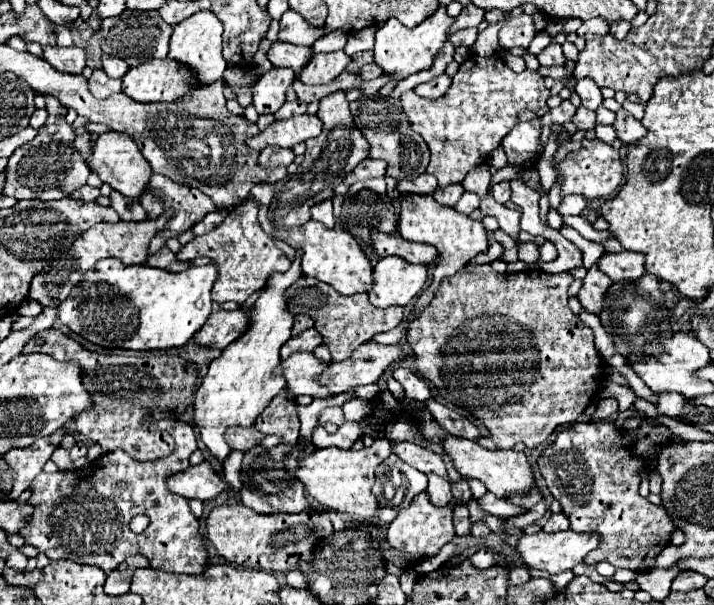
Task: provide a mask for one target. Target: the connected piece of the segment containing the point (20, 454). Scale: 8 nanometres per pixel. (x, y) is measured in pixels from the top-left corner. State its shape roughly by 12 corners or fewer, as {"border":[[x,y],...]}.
{"border":[[64,429],[40,437],[32,447],[12,449],[4,459],[14,467],[10,499],[26,491],[42,471]]}

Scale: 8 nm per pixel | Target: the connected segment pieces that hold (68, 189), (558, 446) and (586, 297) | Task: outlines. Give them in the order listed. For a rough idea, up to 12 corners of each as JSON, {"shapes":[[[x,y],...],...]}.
{"shapes":[[[64,105],[6,167],[2,195],[64,199],[90,175]],[[574,423],[538,459],[584,563],[644,573],[676,527],[638,493],[670,441]],[[594,265],[578,293],[582,309],[600,315],[612,279]]]}

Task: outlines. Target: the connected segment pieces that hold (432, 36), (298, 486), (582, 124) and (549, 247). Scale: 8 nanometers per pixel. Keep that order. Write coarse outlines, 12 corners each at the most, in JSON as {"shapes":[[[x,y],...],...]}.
{"shapes":[[[440,5],[414,29],[388,19],[376,65],[398,81],[430,69],[454,19]],[[300,449],[244,453],[240,501],[258,513],[310,507]],[[578,107],[574,119],[578,129],[592,129],[596,113]],[[552,241],[540,245],[538,263],[554,261],[556,251]]]}

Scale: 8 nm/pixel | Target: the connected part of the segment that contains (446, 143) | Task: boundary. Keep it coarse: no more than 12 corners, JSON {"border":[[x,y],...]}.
{"border":[[470,55],[436,101],[402,109],[428,173],[462,183],[518,123],[546,107],[542,75]]}

